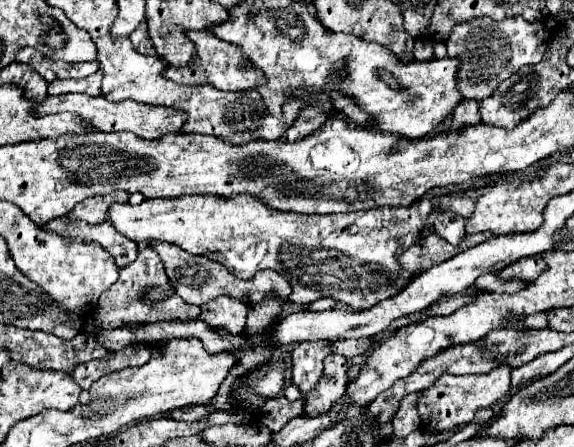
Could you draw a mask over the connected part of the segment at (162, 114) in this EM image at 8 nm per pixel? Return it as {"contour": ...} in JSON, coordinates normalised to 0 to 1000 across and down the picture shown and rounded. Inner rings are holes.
{"contour":[[[110,210],[110,215],[82,215],[71,237],[64,237],[64,260],[99,255],[99,251],[134,251],[155,282],[169,286],[172,295],[232,295],[253,313],[274,313],[291,295],[315,295],[322,277],[322,251],[301,246],[291,237],[253,237],[232,224],[214,228],[190,228],[179,215],[152,215],[152,210]]]}

